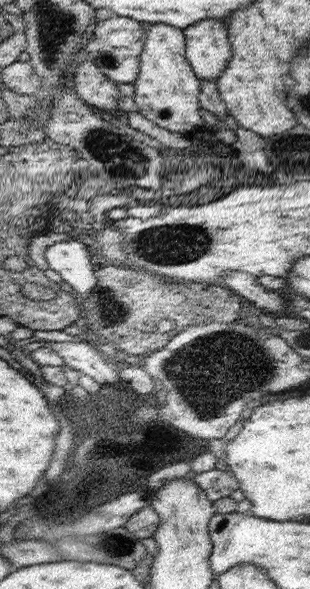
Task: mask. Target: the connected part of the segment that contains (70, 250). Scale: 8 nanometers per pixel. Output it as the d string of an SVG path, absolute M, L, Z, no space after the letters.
M75 237L57 242L48 248L46 258L50 267L69 283L80 299L92 296L99 285L98 257L88 245Z

